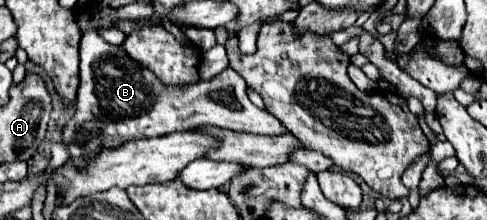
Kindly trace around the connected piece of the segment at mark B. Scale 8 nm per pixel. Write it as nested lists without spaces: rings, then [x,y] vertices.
[[[89,30],[81,38],[79,46],[81,54],[81,84],[77,92],[77,112],[75,116],[67,122],[63,128],[63,140],[69,146],[69,154],[73,158],[89,158],[91,152],[99,150],[101,146],[119,146],[127,140],[133,138],[153,138],[153,136],[163,136],[171,132],[183,132],[183,130],[195,130],[199,126],[217,126],[217,128],[227,128],[235,132],[249,132],[249,134],[263,134],[263,136],[279,136],[279,134],[291,134],[281,120],[277,120],[273,114],[259,110],[247,96],[247,86],[245,80],[231,68],[227,66],[217,78],[209,82],[197,82],[193,86],[185,88],[165,88],[157,78],[145,70],[143,66],[135,66],[135,62],[121,50],[121,46],[111,46],[107,44],[97,30]]]

